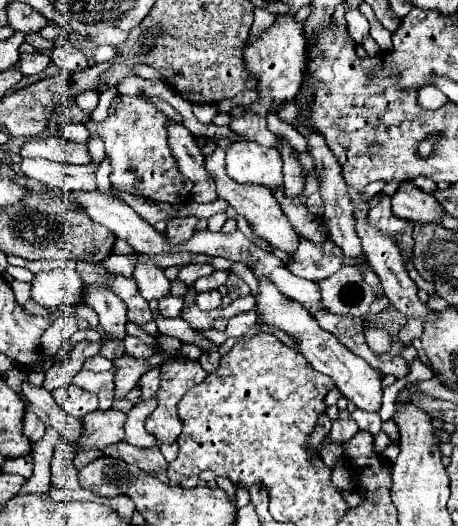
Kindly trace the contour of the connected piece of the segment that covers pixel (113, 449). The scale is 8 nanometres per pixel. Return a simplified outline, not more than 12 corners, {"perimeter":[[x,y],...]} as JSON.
{"perimeter":[[108,446],[108,456],[160,476],[168,462],[154,448]]}

